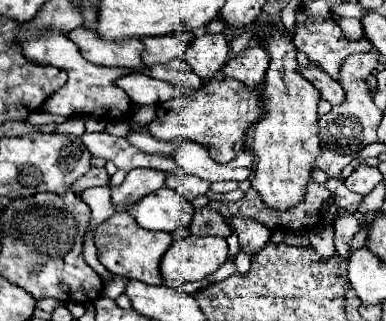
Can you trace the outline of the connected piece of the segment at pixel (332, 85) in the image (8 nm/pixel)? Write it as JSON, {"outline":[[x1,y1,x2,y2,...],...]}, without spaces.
{"outline":[[309,62,307,66,297,66,297,72,307,78,319,92,321,98,327,100,329,104,341,104,341,100,345,98,345,92,341,88,341,84,337,80,333,80,321,66,317,66,315,62]]}

